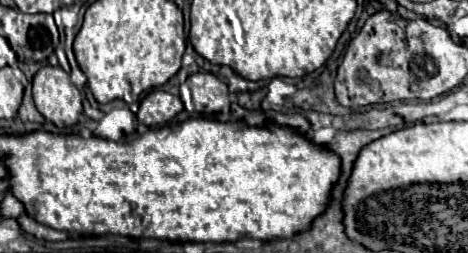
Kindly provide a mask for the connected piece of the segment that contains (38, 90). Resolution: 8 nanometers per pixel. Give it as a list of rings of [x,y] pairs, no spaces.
[[[42,67],[32,81],[34,103],[58,129],[72,127],[82,115],[82,95],[62,67]]]

